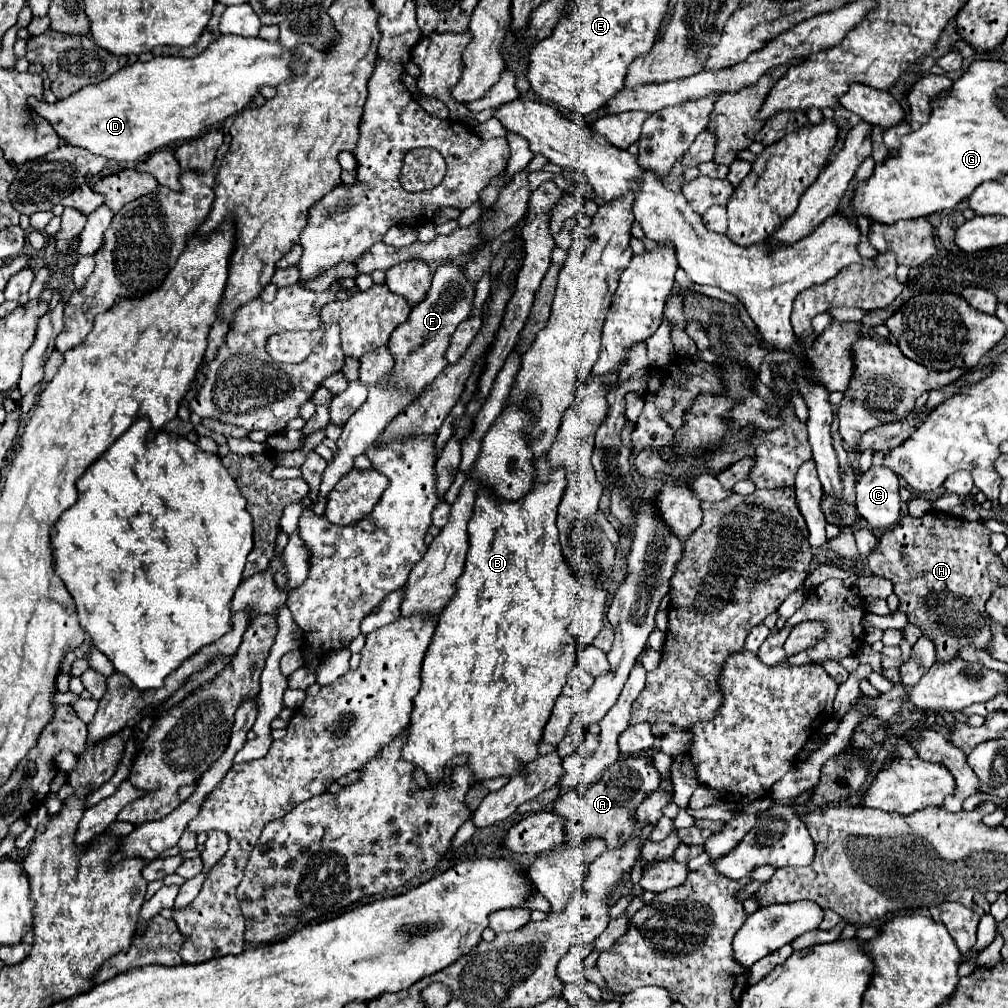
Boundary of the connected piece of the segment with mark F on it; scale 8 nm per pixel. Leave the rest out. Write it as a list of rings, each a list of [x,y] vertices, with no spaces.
[[[441,264],[437,266],[433,274],[431,290],[427,292],[425,300],[421,300],[409,314],[409,320],[401,324],[393,334],[389,342],[391,356],[395,360],[391,372],[387,374],[387,380],[375,386],[369,386],[369,396],[363,402],[363,406],[347,420],[343,426],[343,434],[337,440],[337,450],[333,452],[333,458],[329,460],[319,488],[319,498],[309,506],[313,514],[323,516],[327,494],[335,488],[335,484],[353,468],[353,460],[363,454],[369,444],[375,442],[375,438],[385,430],[385,426],[403,412],[411,402],[415,402],[439,376],[439,372],[447,366],[445,362],[445,350],[451,342],[451,334],[455,332],[457,324],[467,320],[473,312],[473,298],[475,298],[475,284],[467,278],[463,266],[455,264]]]

